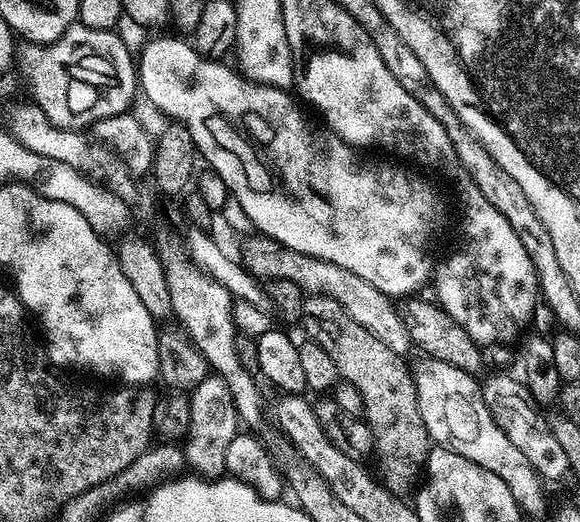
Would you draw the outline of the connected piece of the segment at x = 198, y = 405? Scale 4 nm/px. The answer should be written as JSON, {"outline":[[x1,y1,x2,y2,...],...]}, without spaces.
{"outline":[[211,375,204,379,204,383,200,383,200,387,192,390,189,398,192,419,190,434,184,438,185,468,202,479,221,478,226,473,224,455,228,451,228,443,232,443,240,431,240,418,232,391,228,391,222,377]]}

